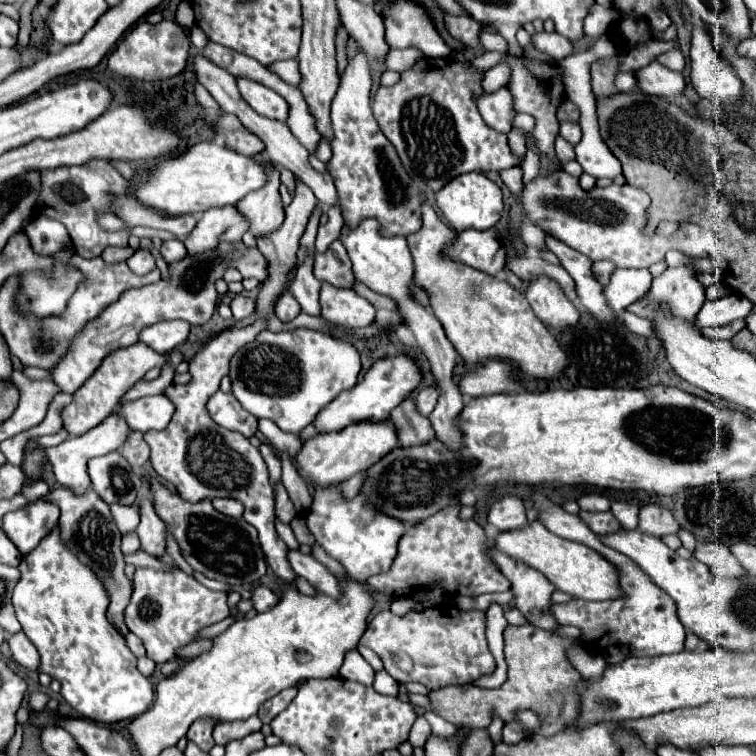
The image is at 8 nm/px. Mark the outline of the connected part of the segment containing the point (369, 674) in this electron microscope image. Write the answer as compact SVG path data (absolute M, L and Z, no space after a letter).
M351 649L347 655L345 655L345 661L339 669L339 677L345 679L345 681L357 681L357 683L363 683L363 685L373 685L373 679L375 679L375 671L373 667L359 655L357 649Z

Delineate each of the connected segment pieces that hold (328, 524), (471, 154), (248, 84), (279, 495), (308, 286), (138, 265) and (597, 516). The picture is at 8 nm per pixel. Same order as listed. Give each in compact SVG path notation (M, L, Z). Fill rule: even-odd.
M337 487L315 489L307 523L317 545L321 545L329 557L337 559L347 573L361 583L391 567L391 561L397 557L397 543L405 531L405 525L397 519L379 515L379 511L371 511L371 507L363 507L363 499L359 497L343 501Z
M423 57L411 69L401 73L399 83L395 83L393 87L379 87L379 91L375 93L373 113L383 133L395 145L405 171L431 191L439 191L443 185L449 183L449 179L469 171L503 171L523 163L523 157L511 151L507 135L491 129L477 109L475 99L479 95L485 95L481 87L483 75L485 73L473 67L471 61L455 61L449 57L447 59Z
M237 79L237 87L243 95L243 99L263 117L271 117L271 119L277 119L277 121L287 121L289 117L289 103L277 95L273 89L261 85L261 83L255 83L251 79Z
M275 483L275 513L277 513L277 519L283 521L283 523L289 523L297 513L295 513L295 507L287 495L287 489L283 487L283 483Z
M309 255L303 261L303 265L299 265L289 291L293 293L293 297L299 301L301 309L307 315L319 315L321 313L319 289L321 289L321 283L313 277L313 255Z
M137 249L129 259L127 265L131 267L131 271L135 271L137 275L145 275L155 267L155 257L143 249Z
M579 511L579 517L583 523L587 523L591 527L591 531L595 531L597 535L611 535L617 531L623 531L623 527L619 525L619 521L613 517L611 511L603 511L603 513L589 513L589 511Z

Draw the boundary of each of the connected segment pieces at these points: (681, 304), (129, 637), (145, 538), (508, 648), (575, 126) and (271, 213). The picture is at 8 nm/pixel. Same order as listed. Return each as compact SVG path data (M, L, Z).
M679 265L679 267L667 269L663 275L655 277L649 293L645 297L641 297L637 303L631 303L627 307L627 311L635 313L635 315L639 315L643 319L655 321L657 307L661 307L661 303L663 303L663 307L667 307L667 311L671 311L671 315L675 315L677 319L683 319L687 323L695 323L695 317L701 311L701 307L703 307L705 301L707 301L705 287L697 279L697 269L693 265Z
M129 632L126 636L126 643L131 652L137 657L146 655L146 650L143 646L142 641L133 633Z
M139 497L141 507L141 523L137 527L137 535L141 539L141 549L147 551L153 557L167 555L167 533L165 523L155 515L155 509L151 509L151 501L147 497Z
M507 625L505 629L505 661L509 667L507 681L499 689L479 689L473 685L465 687L443 687L439 691L429 693L431 711L445 721L453 723L455 727L489 727L491 711L495 709L503 721L515 715L517 707L531 707L539 711L539 715L547 715L547 727L537 731L541 735L553 735L571 727L571 719L579 715L579 695L577 695L577 681L581 675L573 669L565 657L565 649L575 645L577 639L563 639L555 637L553 633L539 629L535 625L521 625L513 627Z
M563 121L561 123L561 131L559 131L569 143L579 143L579 139L581 139L581 125L579 123L575 123L575 121Z
M257 153L255 159L265 167L271 167L271 169L265 169L267 183L257 191L247 193L237 203L237 207L249 219L251 223L249 231L257 237L279 227L279 223L283 221L283 203L279 197L279 167L263 153Z

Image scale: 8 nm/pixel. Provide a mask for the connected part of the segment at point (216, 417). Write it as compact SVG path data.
M217 391L215 395L211 395L211 399L207 401L207 411L215 423L239 431L245 437L251 437L257 431L257 417L245 411L231 393Z

